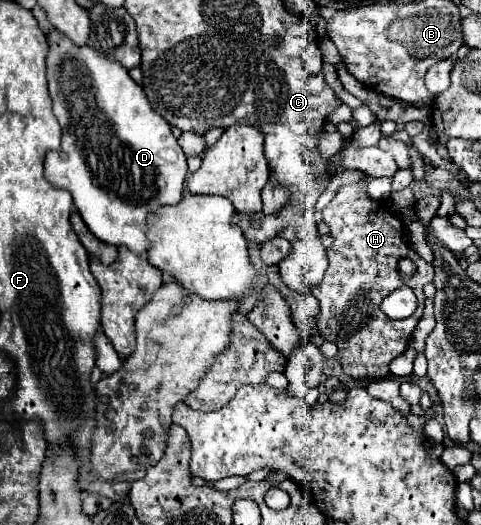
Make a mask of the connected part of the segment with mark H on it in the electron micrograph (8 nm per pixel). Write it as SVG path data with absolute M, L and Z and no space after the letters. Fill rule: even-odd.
M341 187L341 191L335 195L335 199L321 211L321 219L329 225L331 229L331 237L335 239L333 245L329 247L329 267L321 279L321 283L313 289L313 295L319 301L319 315L315 317L317 323L317 331L325 341L333 341L339 347L339 363L343 367L343 371L355 379L385 379L389 375L389 363L391 359L395 359L397 355L401 355L407 349L409 337L413 333L413 329L417 327L419 319L423 317L423 307L425 307L425 295L423 295L423 285L433 281L433 271L431 271L431 263L425 263L417 251L407 243L405 239L405 227L401 223L401 219L393 217L393 213L387 212L387 217L382 217L382 204L369 199L369 195L365 193L363 187ZM401 257L409 257L415 261L417 265L417 273L413 279L407 281L407 285L415 291L417 295L417 311L401 321L389 319L383 311L381 311L381 301L395 291L397 287L403 285L399 271L397 271L397 261Z

